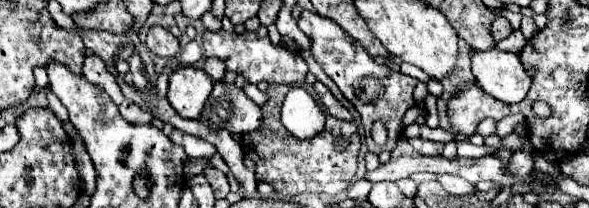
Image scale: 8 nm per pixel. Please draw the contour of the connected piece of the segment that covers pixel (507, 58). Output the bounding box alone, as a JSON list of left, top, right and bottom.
[471,48,531,104]

